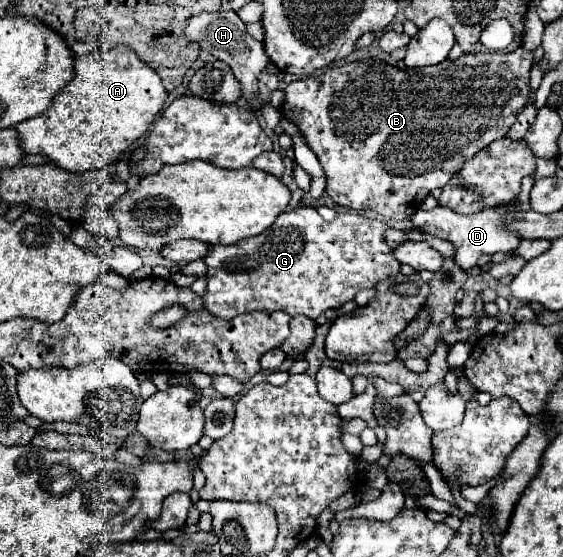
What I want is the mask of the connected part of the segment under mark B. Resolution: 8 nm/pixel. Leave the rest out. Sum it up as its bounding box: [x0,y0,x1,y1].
[281,47,533,219]

